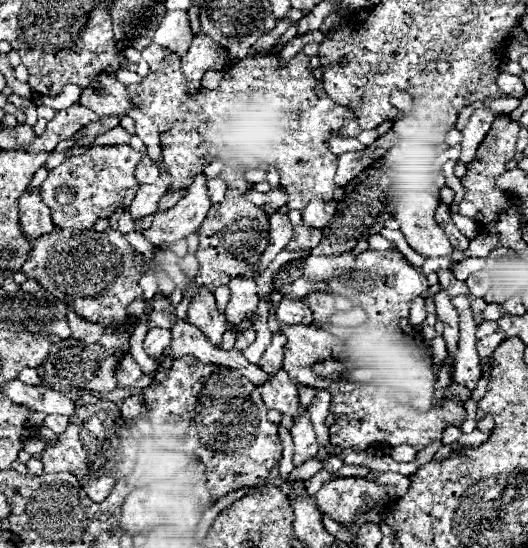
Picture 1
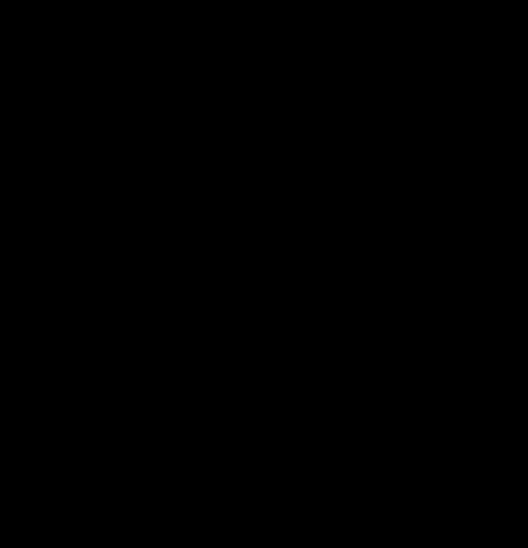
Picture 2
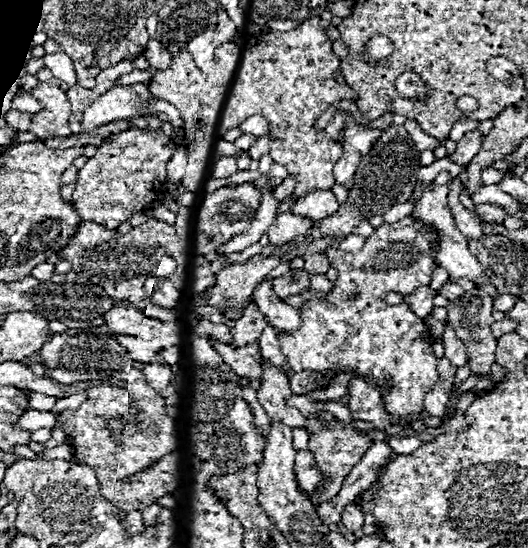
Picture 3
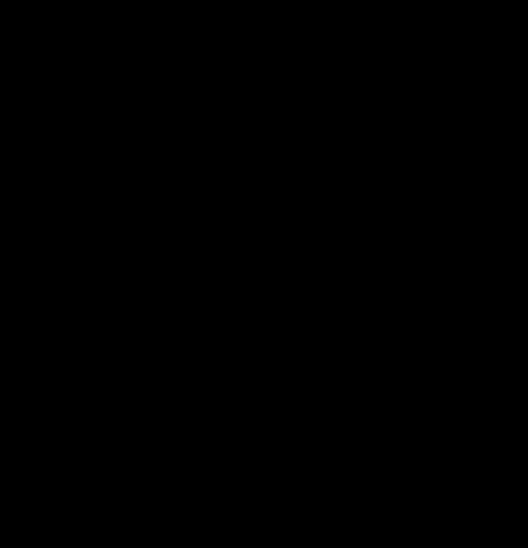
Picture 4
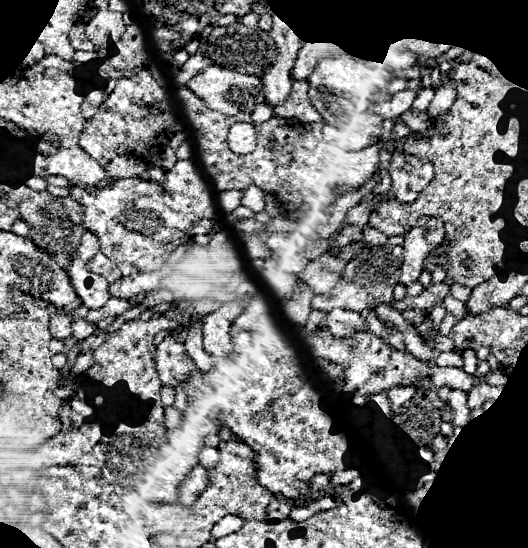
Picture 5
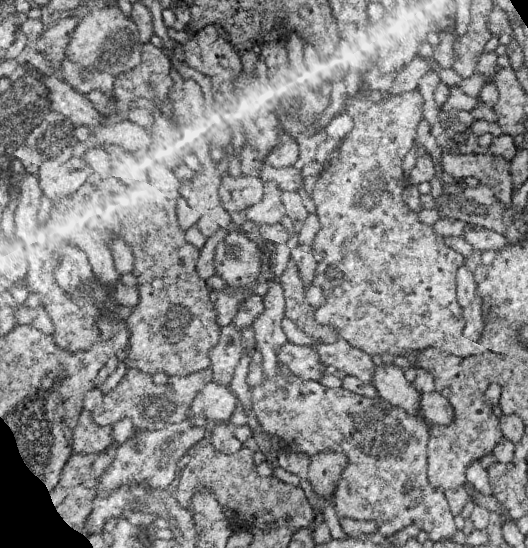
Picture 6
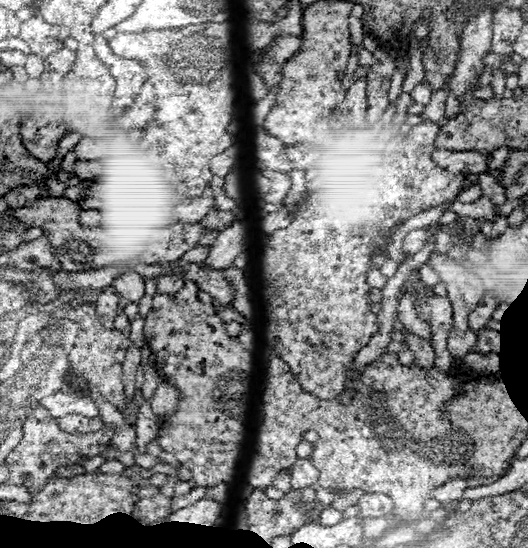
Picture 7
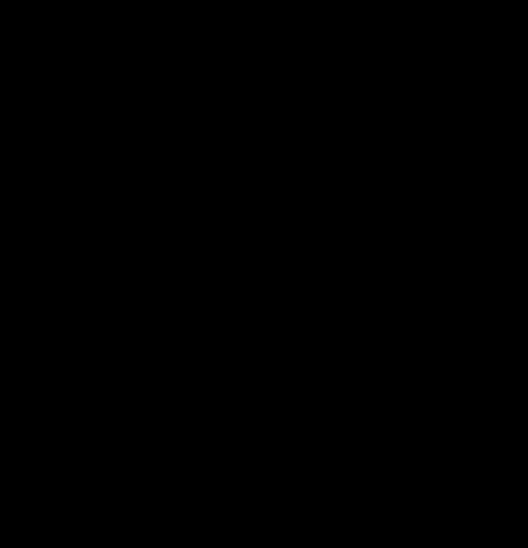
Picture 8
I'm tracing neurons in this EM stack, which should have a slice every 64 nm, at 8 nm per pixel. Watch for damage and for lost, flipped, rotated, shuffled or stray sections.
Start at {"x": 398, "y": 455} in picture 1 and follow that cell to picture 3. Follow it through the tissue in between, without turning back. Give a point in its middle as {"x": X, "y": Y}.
{"x": 403, "y": 445}

